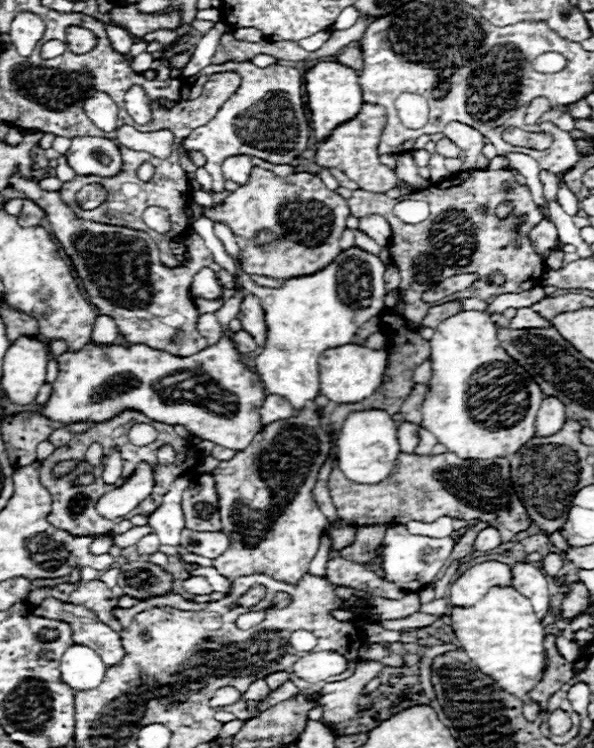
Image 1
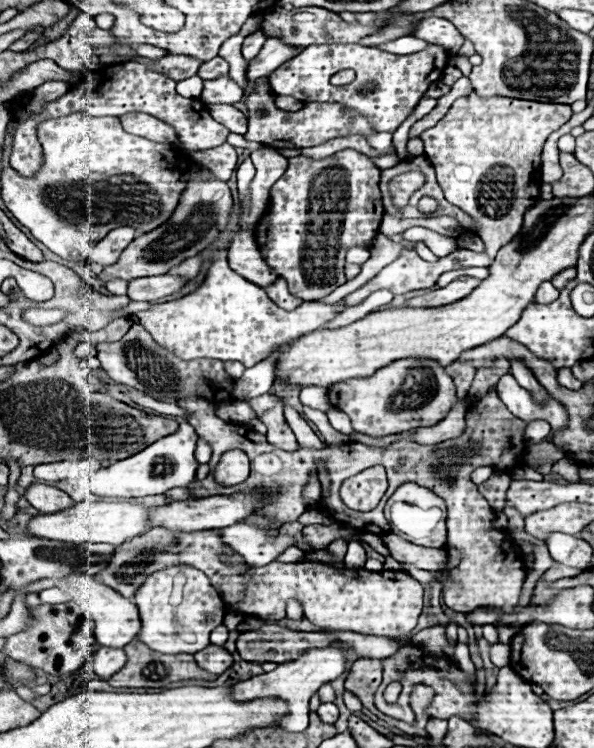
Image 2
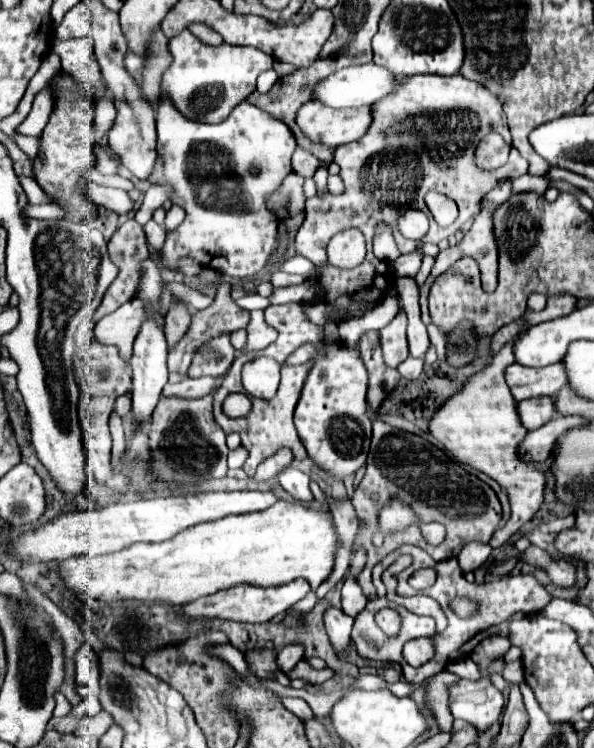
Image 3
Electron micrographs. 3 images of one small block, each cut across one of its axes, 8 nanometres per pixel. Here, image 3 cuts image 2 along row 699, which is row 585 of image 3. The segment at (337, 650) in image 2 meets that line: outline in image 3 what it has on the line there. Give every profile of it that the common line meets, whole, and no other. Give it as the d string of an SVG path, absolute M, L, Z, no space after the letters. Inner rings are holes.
M302 578L292 580L290 584L274 586L274 588L258 588L252 584L236 584L234 588L226 588L222 592L212 594L212 596L198 598L190 604L184 604L178 608L178 612L182 616L188 616L188 618L214 618L216 616L216 618L226 618L226 620L258 624L258 622L272 620L274 616L286 612L292 604L302 600L308 592L310 592L310 584L306 584L306 580L302 580Z

